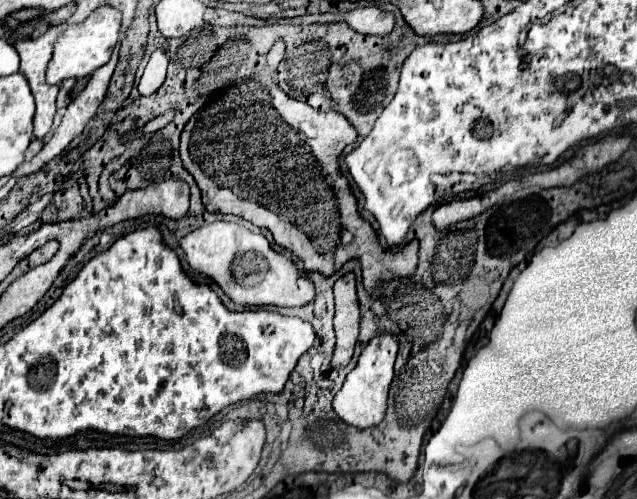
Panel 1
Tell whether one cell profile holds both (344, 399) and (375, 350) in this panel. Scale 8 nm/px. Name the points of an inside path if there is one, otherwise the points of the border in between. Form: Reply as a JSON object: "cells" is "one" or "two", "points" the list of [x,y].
{"cells":"one","points":[[358,373]]}

